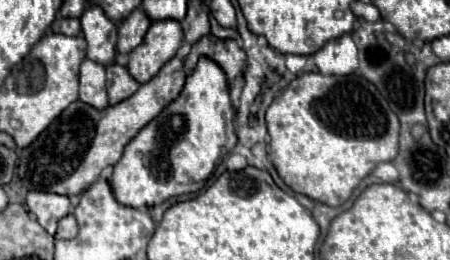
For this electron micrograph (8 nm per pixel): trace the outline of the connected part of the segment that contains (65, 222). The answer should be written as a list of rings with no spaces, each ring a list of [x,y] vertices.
[[[65,216],[59,220],[59,226],[57,226],[57,232],[55,232],[55,238],[65,238],[65,240],[71,240],[75,238],[79,232],[79,226],[77,226],[77,220],[75,216]]]

